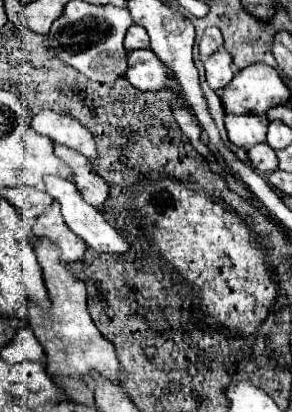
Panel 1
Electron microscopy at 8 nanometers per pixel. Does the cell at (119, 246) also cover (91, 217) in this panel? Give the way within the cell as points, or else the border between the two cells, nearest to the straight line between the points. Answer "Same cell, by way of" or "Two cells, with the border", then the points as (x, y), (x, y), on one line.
Same cell, by way of (103, 231)

